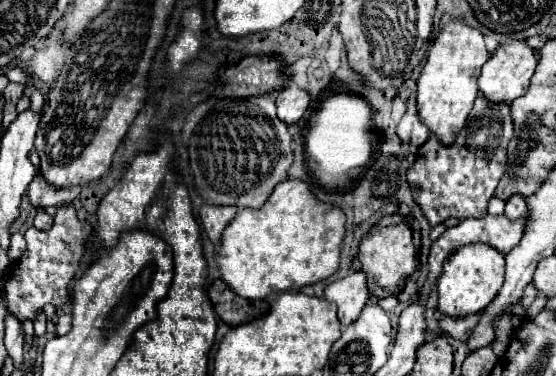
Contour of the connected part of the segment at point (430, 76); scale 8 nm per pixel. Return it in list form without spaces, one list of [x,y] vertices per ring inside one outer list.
[[[462,17],[452,19],[442,27],[434,39],[428,61],[422,67],[418,79],[418,113],[428,129],[438,135],[444,145],[454,141],[454,135],[464,127],[468,113],[472,111],[474,99],[478,97],[478,77],[482,65],[488,61],[484,37],[476,27],[470,27]]]

